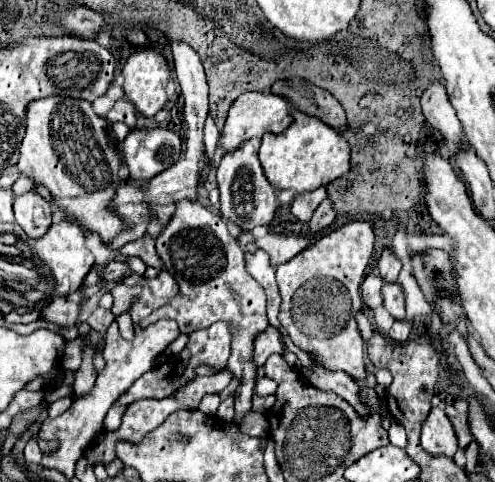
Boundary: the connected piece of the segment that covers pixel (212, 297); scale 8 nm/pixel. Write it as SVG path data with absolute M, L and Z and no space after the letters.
M181 199L175 205L175 215L161 231L159 239L155 239L155 249L165 265L165 271L175 275L179 295L175 295L171 303L155 309L149 317L139 322L139 326L145 328L160 319L175 319L181 333L193 333L197 329L211 327L213 321L225 321L233 333L227 369L231 369L239 379L239 387L235 391L235 421L239 421L251 409L253 387L257 381L257 367L251 359L253 341L255 335L265 331L269 325L265 313L265 291L245 271L245 251L223 217L207 211L195 199Z

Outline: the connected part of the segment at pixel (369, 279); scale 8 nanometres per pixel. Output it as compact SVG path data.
M369 273L361 283L361 297L369 309L375 309L381 305L381 285L383 285L383 279L377 273Z

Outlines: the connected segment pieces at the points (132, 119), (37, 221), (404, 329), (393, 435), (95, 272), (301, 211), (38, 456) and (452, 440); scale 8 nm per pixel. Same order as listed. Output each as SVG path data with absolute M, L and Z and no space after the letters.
M117 99L117 101L115 101L115 105L113 105L111 111L107 113L107 121L109 121L109 123L121 121L121 123L125 123L129 129L137 129L137 127L135 127L137 117L135 117L135 111L133 111L133 105L131 105L127 99Z
M27 191L13 199L15 223L31 237L43 237L51 225L51 205L37 193Z
M395 321L389 331L389 337L395 343L405 343L409 339L409 333L411 333L411 321Z
M393 421L391 427L389 427L389 443L399 445L399 447L405 447L405 445L407 445L405 429L403 429L403 425L399 425L397 421Z
M112 261L107 267L97 267L97 265L95 265L95 267L91 269L91 273L87 275L85 283L91 285L91 283L95 283L95 281L99 281L99 279L105 279L107 283L113 283L113 281L123 279L125 273L127 273L127 263L123 263L123 261Z
M315 189L311 193L301 193L291 203L291 213L299 221L309 221L313 211L319 207L319 203L325 199L325 189Z
M33 433L33 435L31 435L31 439L29 439L29 441L27 441L27 445L25 445L25 451L23 451L25 459L29 459L29 461L33 461L33 463L41 463L41 459L43 459L43 453L39 451L37 441L39 441L39 435L37 435L37 433Z
M433 407L421 423L421 447L433 457L453 457L457 453L457 437L453 425L441 407Z

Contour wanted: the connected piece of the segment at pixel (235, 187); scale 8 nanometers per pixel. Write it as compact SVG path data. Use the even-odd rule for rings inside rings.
M247 141L237 151L227 153L217 169L221 215L241 231L251 231L257 225L269 225L277 211L277 189L271 187L271 183L263 175L261 163L257 159L257 149L259 147L255 145L255 141Z

